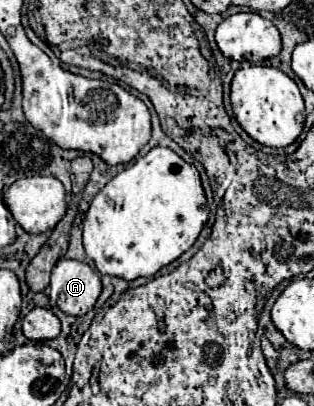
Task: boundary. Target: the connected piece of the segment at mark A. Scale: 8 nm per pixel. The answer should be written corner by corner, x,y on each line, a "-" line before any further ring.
61,257
51,273
49,299
67,315
85,315
101,293
99,273
87,263

